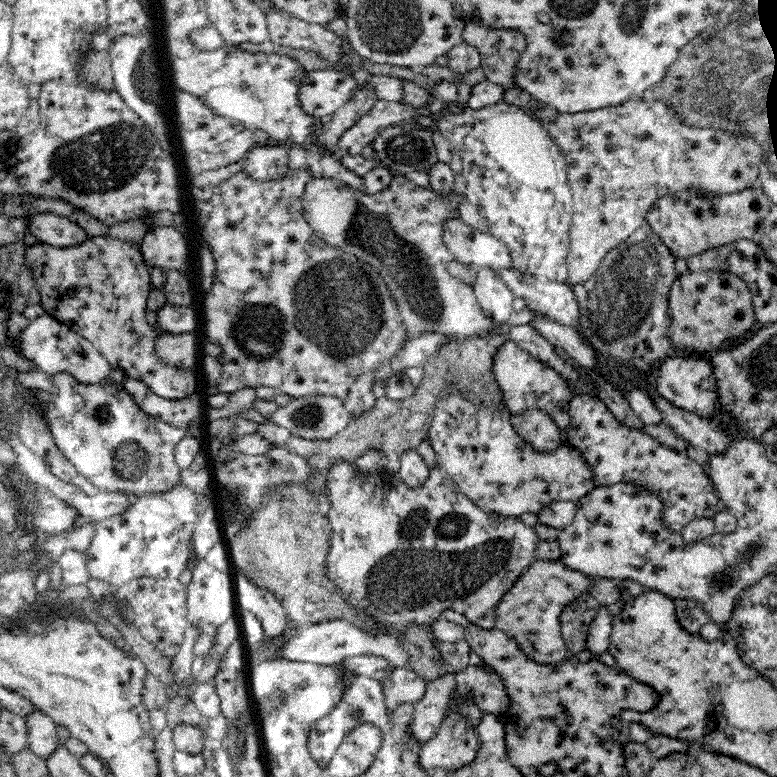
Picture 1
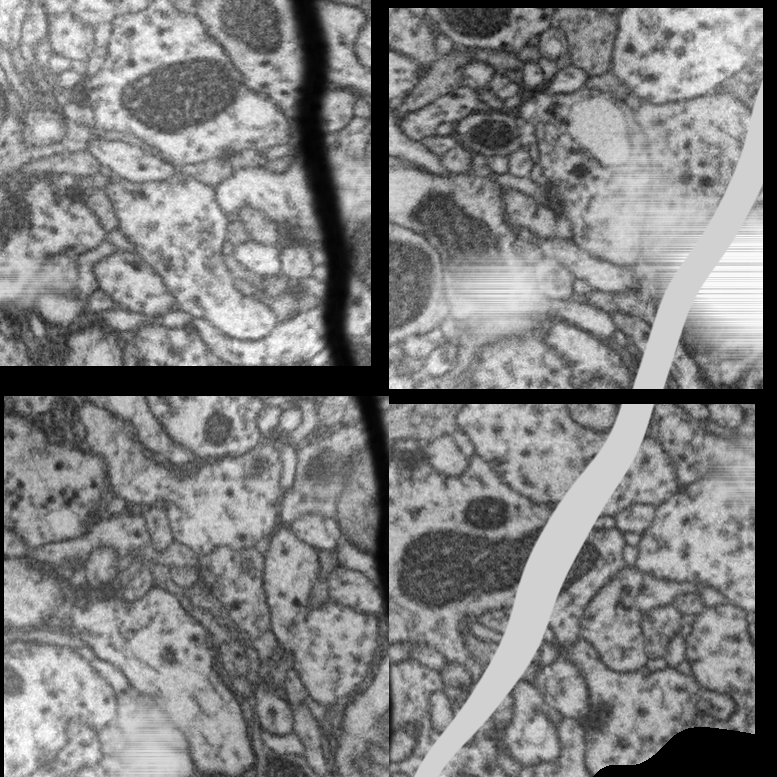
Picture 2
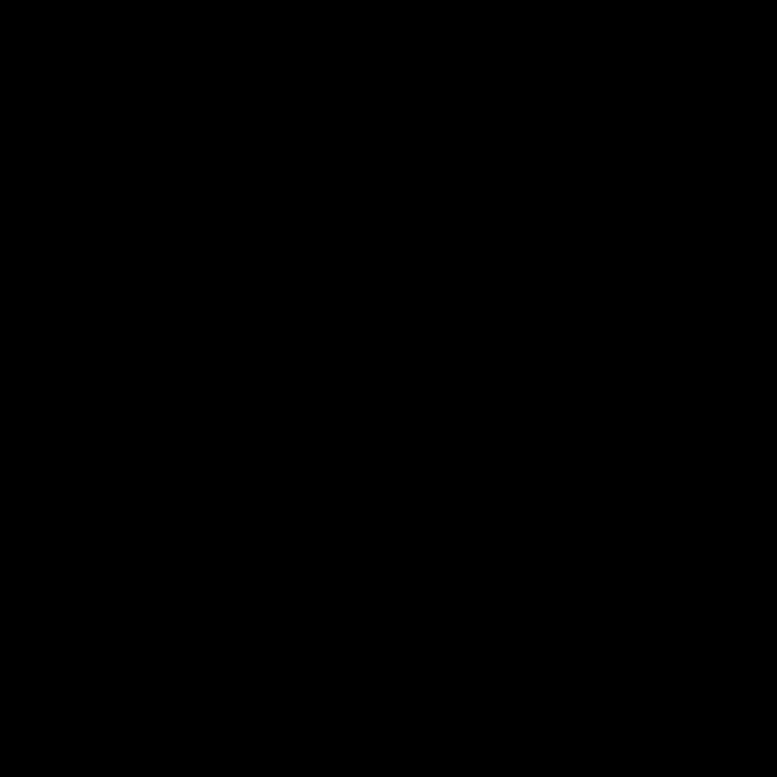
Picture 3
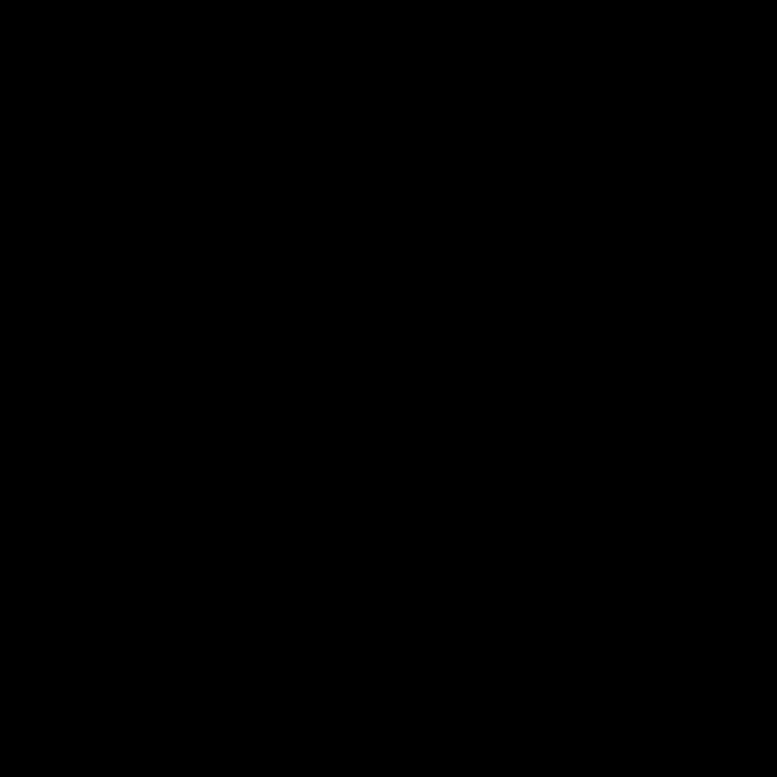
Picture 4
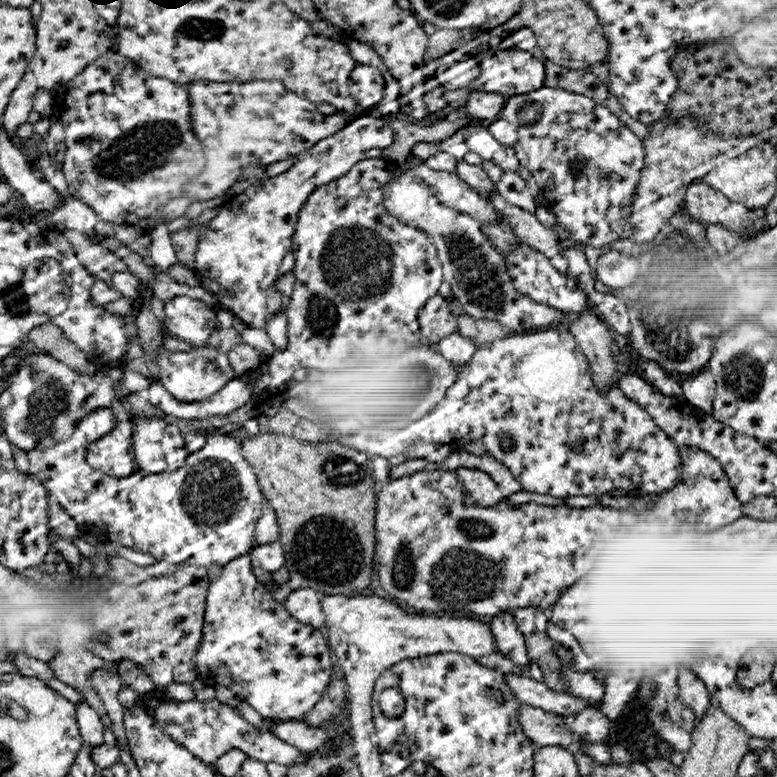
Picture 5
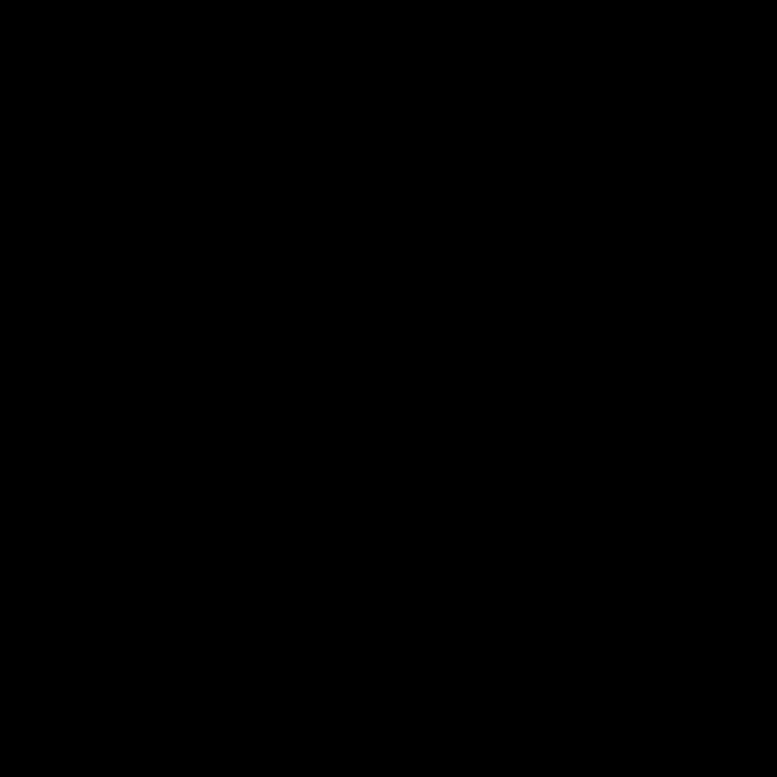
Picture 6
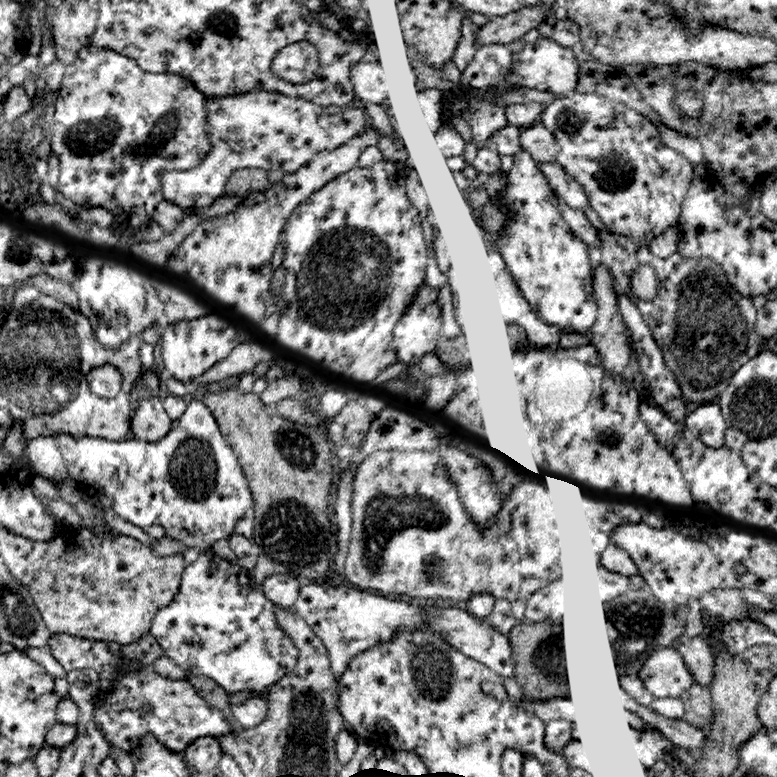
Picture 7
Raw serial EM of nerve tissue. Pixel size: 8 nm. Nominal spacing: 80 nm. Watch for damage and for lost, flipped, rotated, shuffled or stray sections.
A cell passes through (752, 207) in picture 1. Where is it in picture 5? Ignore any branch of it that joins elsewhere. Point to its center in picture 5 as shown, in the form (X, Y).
(705, 202)

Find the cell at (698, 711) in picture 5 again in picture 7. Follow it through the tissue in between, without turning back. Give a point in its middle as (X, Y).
(698, 657)

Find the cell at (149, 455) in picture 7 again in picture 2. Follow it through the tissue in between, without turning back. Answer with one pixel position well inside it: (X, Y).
(232, 502)

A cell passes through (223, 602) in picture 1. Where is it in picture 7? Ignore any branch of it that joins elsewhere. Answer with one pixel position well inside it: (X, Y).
(223, 624)

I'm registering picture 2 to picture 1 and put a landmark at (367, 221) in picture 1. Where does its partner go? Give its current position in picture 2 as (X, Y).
(431, 200)

